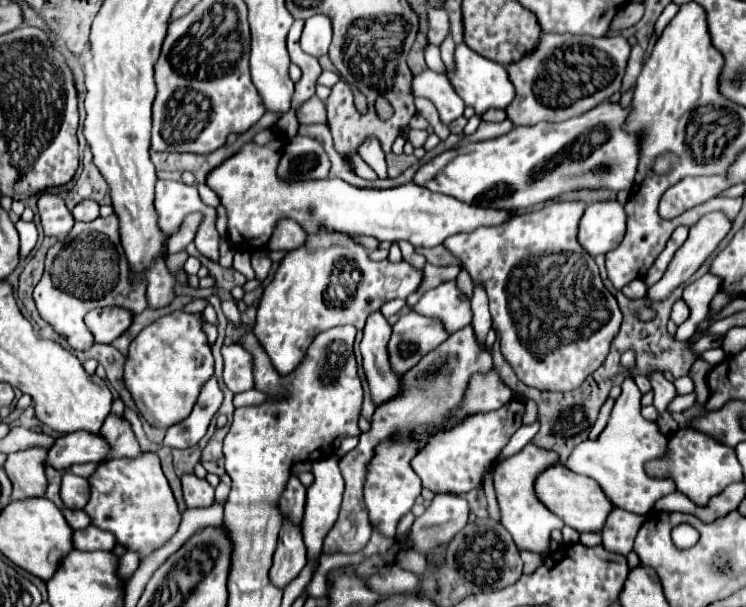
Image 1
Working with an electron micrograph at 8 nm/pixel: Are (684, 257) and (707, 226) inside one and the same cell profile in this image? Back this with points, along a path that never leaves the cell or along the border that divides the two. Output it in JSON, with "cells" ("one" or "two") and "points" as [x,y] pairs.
{"cells":"one","points":[[695,242]]}

